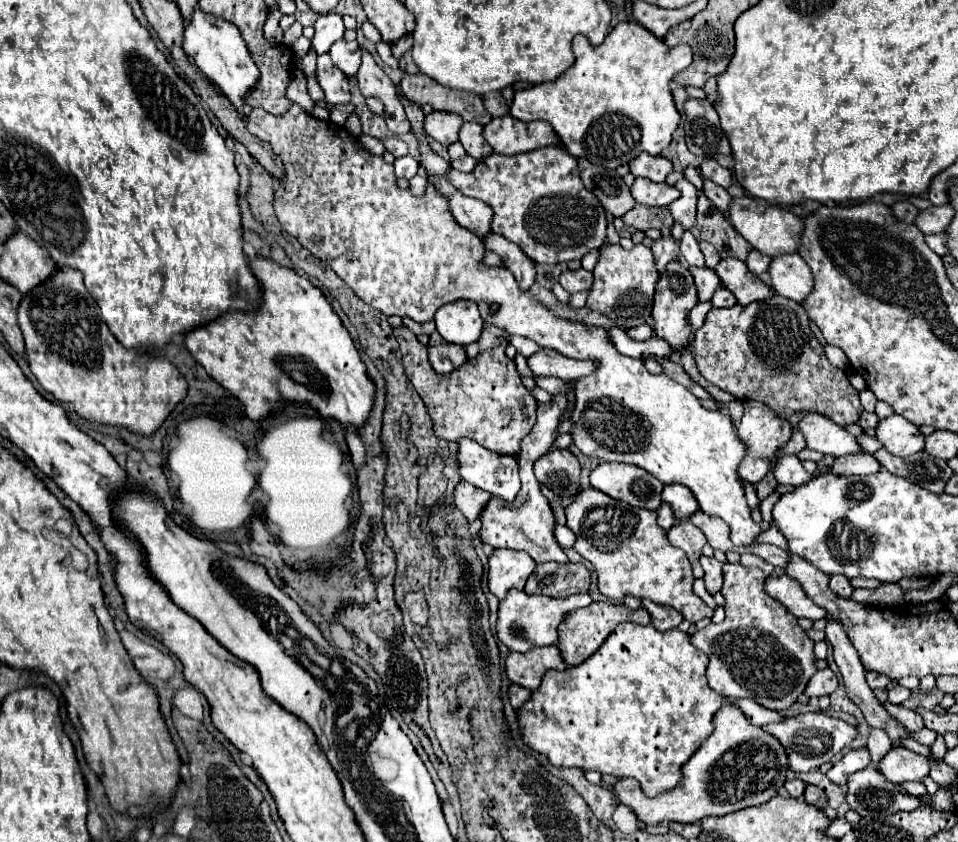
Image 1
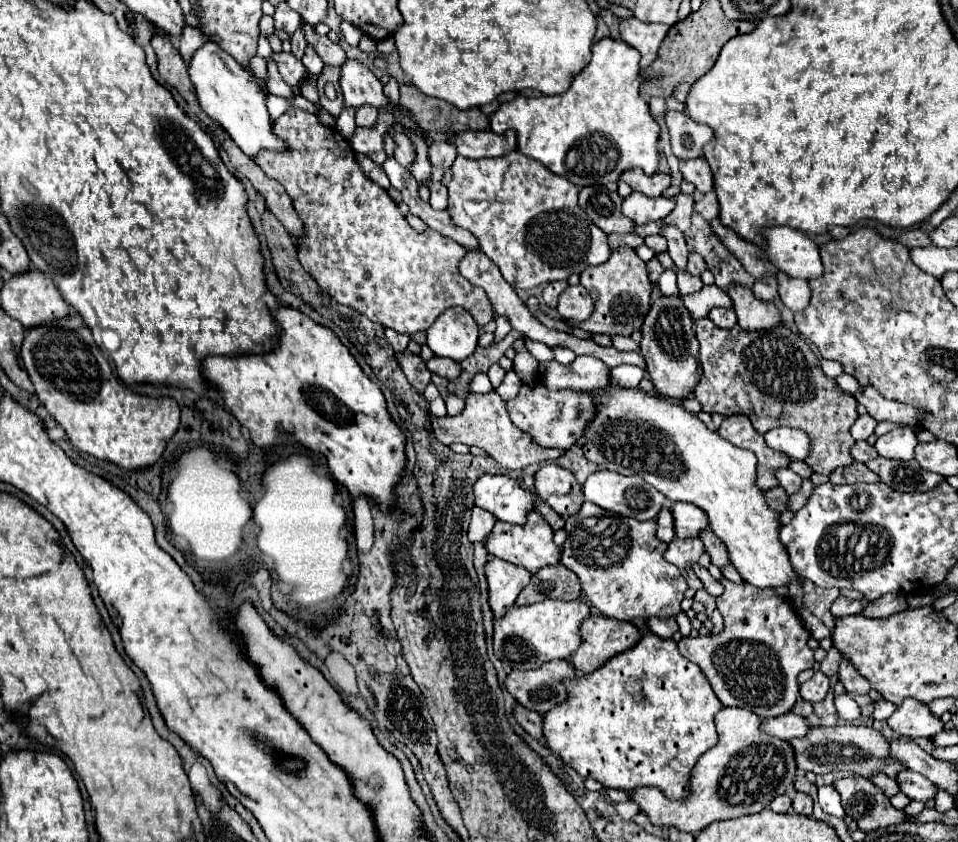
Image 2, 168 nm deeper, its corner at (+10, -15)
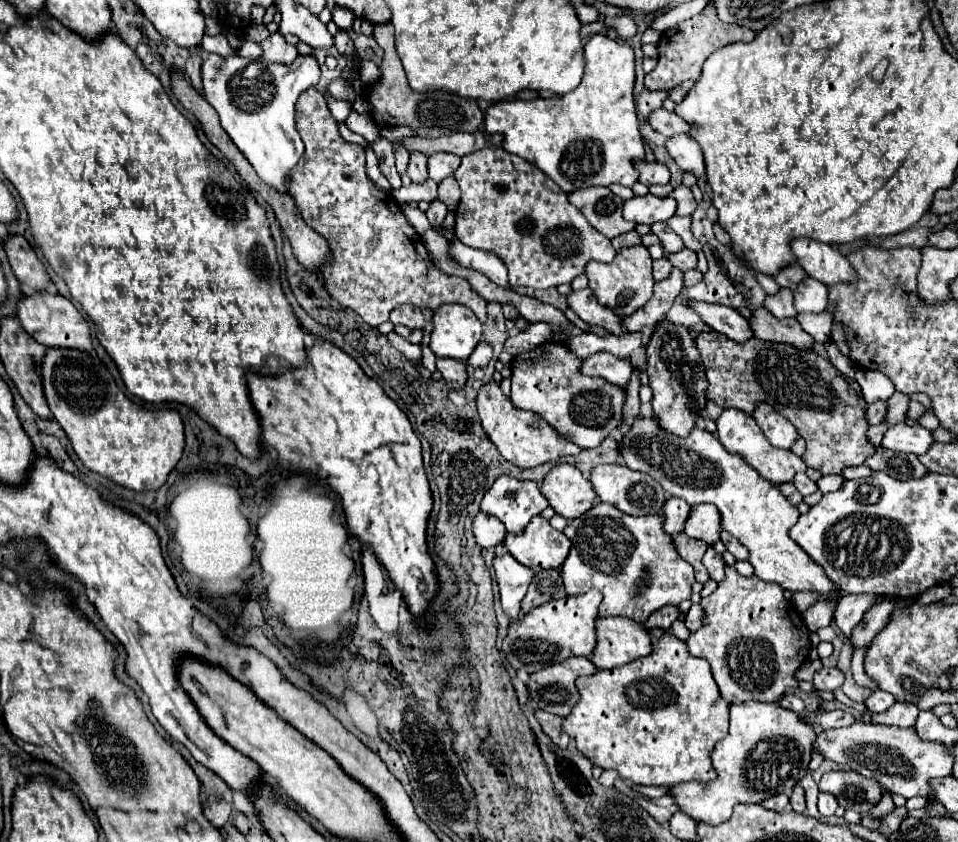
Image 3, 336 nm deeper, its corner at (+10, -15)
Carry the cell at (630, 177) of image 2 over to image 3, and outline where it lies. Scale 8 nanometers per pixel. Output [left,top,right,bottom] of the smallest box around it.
[637,161,669,187]

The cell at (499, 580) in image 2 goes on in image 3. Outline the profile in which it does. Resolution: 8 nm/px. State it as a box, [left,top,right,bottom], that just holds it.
[493,547,533,619]

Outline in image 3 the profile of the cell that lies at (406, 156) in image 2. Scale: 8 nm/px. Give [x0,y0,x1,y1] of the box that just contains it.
[407,151,427,183]

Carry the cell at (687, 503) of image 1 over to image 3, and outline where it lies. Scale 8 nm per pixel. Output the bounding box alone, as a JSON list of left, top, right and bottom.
[683,505,721,545]

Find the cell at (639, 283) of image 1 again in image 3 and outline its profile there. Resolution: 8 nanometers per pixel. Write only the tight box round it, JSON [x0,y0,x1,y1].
[585,245,653,317]

